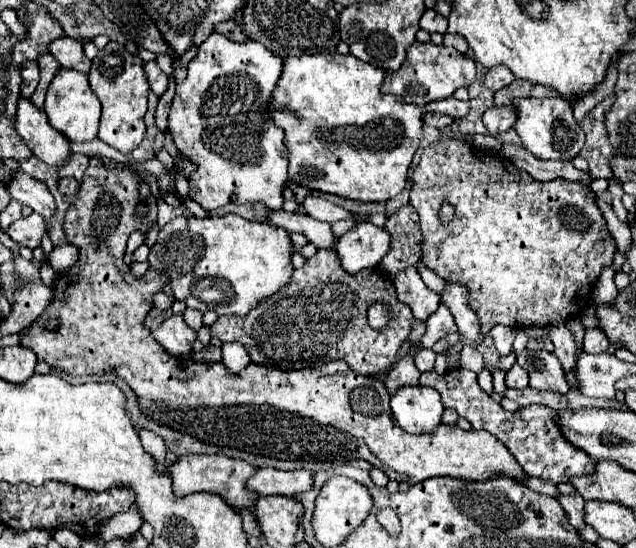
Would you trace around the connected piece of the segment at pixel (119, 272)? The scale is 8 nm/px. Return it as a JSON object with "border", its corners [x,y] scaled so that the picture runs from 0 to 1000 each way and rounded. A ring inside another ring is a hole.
{"border":[[[156,290],[140,294],[118,367],[102,392],[105,436],[124,454],[124,476],[105,498],[93,502],[83,524],[80,557],[55,586],[52,600],[33,619],[39,633],[55,641],[58,655],[77,662],[80,673],[112,684],[181,681],[193,688],[219,721],[225,754],[256,776],[297,790],[332,812],[373,816],[392,827],[458,841],[552,841],[563,836],[582,843],[613,874],[642,878],[646,885],[687,867],[734,878],[769,878],[781,867],[800,867],[813,878],[829,874],[819,849],[807,841],[807,830],[772,790],[728,786],[719,776],[697,772],[671,794],[646,794],[634,786],[618,765],[612,743],[615,724],[605,703],[580,684],[555,681],[542,659],[517,659],[502,670],[467,677],[439,677],[392,662],[379,681],[366,684],[351,670],[351,662],[310,662],[294,655],[294,673],[285,677],[278,670],[278,655],[263,648],[259,637],[241,619],[237,604],[225,593],[231,568],[241,560],[237,538],[263,516],[263,505],[253,505],[247,495],[234,495],[225,509],[212,509],[203,498],[203,487],[193,480],[200,432],[209,422],[234,422],[247,403],[247,359],[241,356],[234,356],[234,392],[225,403],[209,396],[209,381],[219,370],[222,330],[225,327],[209,308],[168,308]],[[80,582],[93,582],[93,597],[83,604],[74,600]]]}

